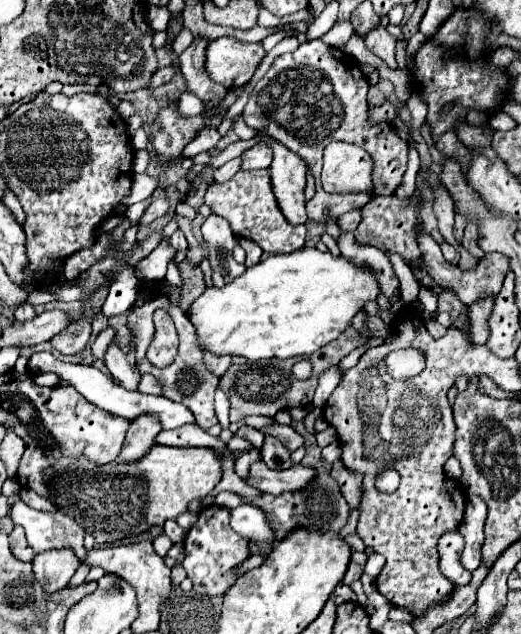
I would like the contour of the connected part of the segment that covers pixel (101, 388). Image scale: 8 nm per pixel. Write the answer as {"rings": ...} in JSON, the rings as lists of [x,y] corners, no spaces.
{"rings":[[[42,351],[42,353],[32,353],[32,357],[28,359],[28,371],[34,375],[42,375],[42,373],[56,373],[62,381],[70,383],[84,399],[88,399],[90,403],[102,407],[104,411],[110,411],[112,415],[120,415],[126,419],[136,419],[140,415],[156,415],[160,419],[162,429],[176,429],[180,425],[186,423],[194,423],[194,415],[190,415],[190,411],[176,401],[170,401],[162,395],[144,395],[138,391],[128,391],[124,389],[120,383],[116,383],[112,377],[104,375],[100,369],[92,367],[92,365],[74,365],[74,363],[64,363],[54,359],[54,355],[50,351]]]}

